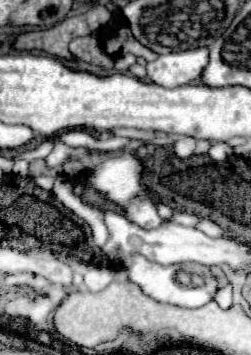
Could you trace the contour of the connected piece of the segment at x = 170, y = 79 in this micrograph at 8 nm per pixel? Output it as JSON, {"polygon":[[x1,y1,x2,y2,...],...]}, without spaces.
{"polygon":[[195,48,185,52,163,54,157,60,147,62,145,70,151,82,163,88,177,88,199,80,207,62,209,62,209,50]]}

